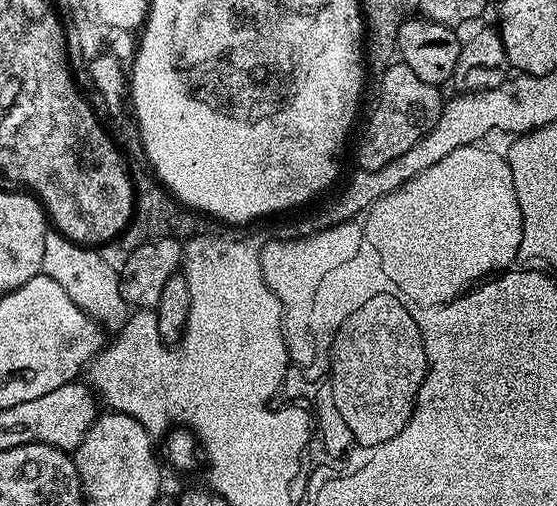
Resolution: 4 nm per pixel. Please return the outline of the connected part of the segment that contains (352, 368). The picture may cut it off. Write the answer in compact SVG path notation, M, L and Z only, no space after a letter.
M389 291L377 296L377 304L376 314L361 312L347 318L330 348L330 385L334 405L339 414L346 416L354 432L357 432L355 445L363 444L366 450L377 448L379 444L388 442L388 438L396 438L394 432L408 426L418 391L426 377L426 351L421 341L420 325L409 307L401 307L399 297Z

